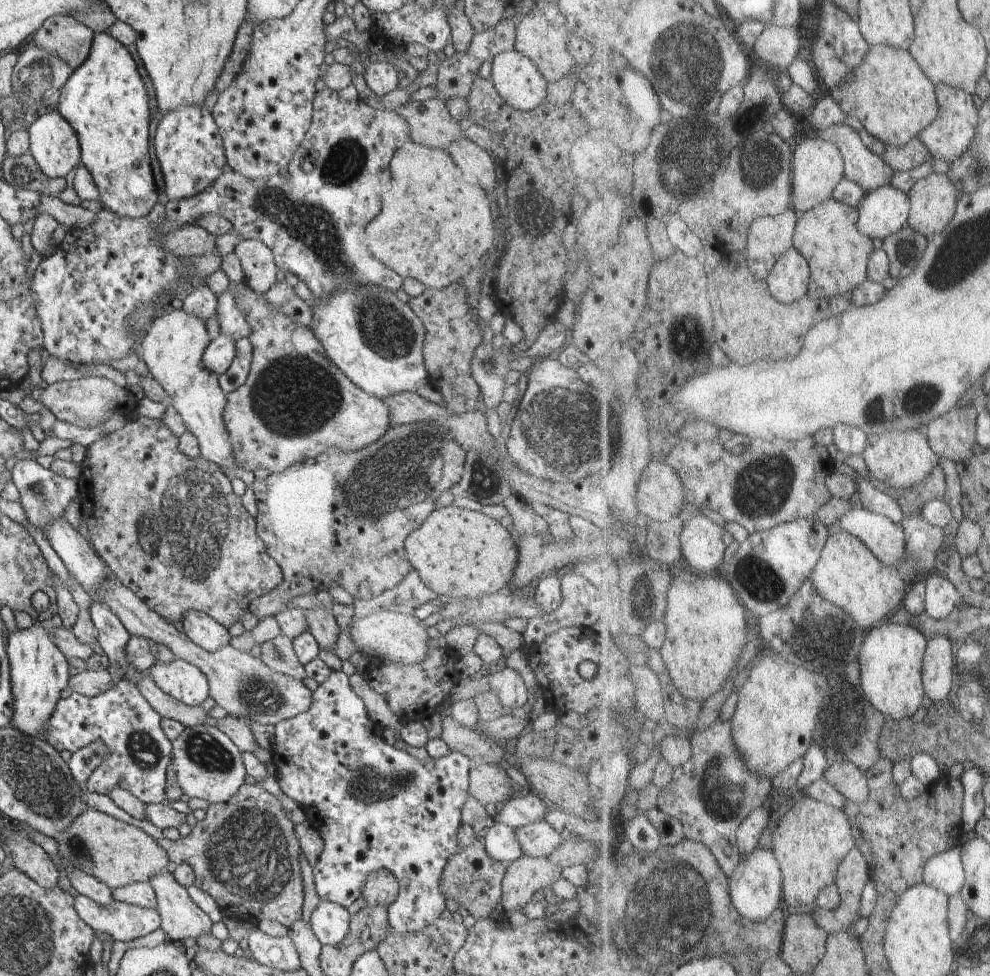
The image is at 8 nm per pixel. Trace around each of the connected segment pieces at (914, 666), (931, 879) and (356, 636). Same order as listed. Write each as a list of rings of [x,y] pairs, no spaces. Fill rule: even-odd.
[[[888,621],[878,624],[866,637],[860,654],[863,664],[862,688],[888,717],[901,721],[913,717],[925,706],[928,700],[925,660],[929,644],[928,636],[918,628]]]
[[[961,843],[952,850],[934,856],[925,866],[925,882],[950,896],[962,893],[968,878],[963,854],[964,847]]]
[[[378,611],[372,615],[358,619],[354,618],[348,625],[348,634],[354,640],[355,649],[362,654],[378,656],[383,660],[405,665],[422,664],[432,649],[428,645],[430,637],[426,629],[428,626],[415,615],[405,615],[394,611]]]

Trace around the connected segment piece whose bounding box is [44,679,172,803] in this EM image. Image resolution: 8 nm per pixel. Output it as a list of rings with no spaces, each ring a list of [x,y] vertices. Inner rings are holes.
[[[115,679],[113,686],[95,697],[87,697],[73,692],[67,698],[60,697],[49,720],[44,739],[59,751],[79,748],[100,740],[109,753],[89,776],[86,791],[108,794],[114,787],[129,790],[145,803],[162,803],[165,800],[166,771],[171,760],[171,740],[164,734],[160,726],[161,716],[150,706],[140,694],[138,687],[130,682]]]

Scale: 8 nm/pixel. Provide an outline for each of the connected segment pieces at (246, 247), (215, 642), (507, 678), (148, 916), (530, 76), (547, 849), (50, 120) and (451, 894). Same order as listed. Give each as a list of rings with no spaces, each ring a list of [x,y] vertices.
[[[254,238],[242,239],[235,247],[234,253],[240,259],[245,274],[244,281],[252,290],[265,294],[277,282],[277,266],[272,250],[263,241]]]
[[[190,609],[183,614],[181,621],[184,634],[207,651],[214,652],[231,639],[227,628],[202,611]]]
[[[507,666],[493,674],[489,686],[492,692],[500,696],[503,706],[507,709],[525,707],[530,696],[520,672]]]
[[[75,893],[74,896],[79,918],[95,933],[106,932],[114,941],[128,941],[146,936],[161,926],[157,909],[147,909],[122,901],[102,906],[87,896]]]
[[[516,50],[502,51],[492,59],[491,79],[498,94],[516,110],[532,110],[546,100],[547,80],[535,64]]]
[[[545,820],[517,828],[514,832],[523,854],[534,858],[550,856],[563,841]]]
[[[59,112],[41,115],[32,124],[25,126],[29,134],[29,152],[36,160],[38,168],[47,177],[69,178],[74,168],[81,162],[81,146],[76,132]]]
[[[479,835],[476,842],[459,850],[448,859],[440,879],[440,890],[445,898],[455,900],[458,904],[464,906],[469,914],[476,919],[485,919],[497,904],[500,904],[501,882],[507,868],[507,864],[492,859],[481,848],[483,848],[483,842]]]

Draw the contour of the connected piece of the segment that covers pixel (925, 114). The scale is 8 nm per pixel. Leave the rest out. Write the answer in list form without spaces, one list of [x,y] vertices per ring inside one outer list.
[[[877,44],[870,49],[868,58],[855,68],[837,87],[830,88],[830,96],[834,97],[842,108],[852,117],[858,117],[866,128],[882,139],[890,147],[906,146],[914,137],[920,136],[941,114],[939,86],[920,66],[911,50],[895,47],[891,44]]]

